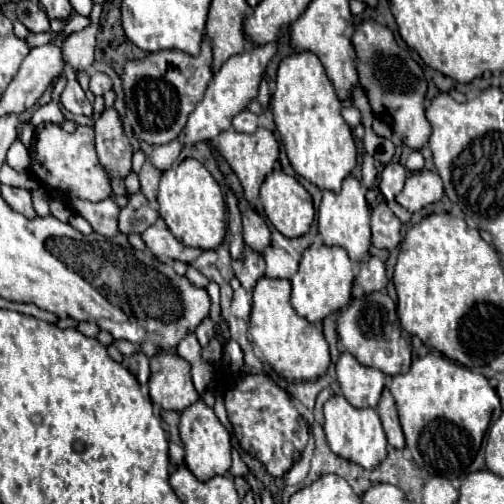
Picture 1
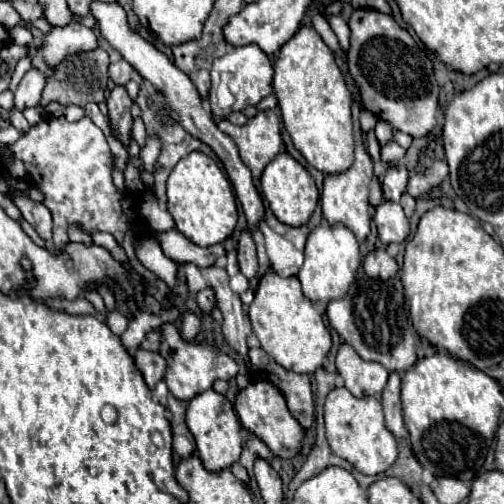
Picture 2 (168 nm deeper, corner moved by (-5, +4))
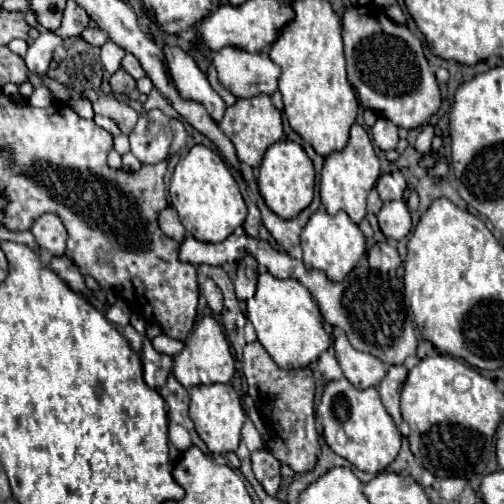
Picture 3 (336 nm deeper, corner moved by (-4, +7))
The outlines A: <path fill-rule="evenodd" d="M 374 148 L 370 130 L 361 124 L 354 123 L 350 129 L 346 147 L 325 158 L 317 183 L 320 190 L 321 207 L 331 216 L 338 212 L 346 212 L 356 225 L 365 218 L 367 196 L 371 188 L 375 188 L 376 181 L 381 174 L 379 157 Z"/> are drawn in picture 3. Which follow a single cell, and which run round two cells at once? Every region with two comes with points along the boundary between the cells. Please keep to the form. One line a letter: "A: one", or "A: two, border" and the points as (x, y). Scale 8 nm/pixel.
A: one

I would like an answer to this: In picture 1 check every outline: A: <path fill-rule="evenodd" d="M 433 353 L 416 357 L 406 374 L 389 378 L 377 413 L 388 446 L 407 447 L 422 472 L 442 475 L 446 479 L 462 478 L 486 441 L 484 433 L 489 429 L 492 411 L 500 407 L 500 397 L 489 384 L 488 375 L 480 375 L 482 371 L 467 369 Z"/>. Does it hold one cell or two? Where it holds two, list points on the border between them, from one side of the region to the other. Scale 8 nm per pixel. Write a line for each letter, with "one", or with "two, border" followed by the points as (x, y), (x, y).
A: two, border (386, 386), (395, 403), (397, 419), (403, 433), (405, 446)

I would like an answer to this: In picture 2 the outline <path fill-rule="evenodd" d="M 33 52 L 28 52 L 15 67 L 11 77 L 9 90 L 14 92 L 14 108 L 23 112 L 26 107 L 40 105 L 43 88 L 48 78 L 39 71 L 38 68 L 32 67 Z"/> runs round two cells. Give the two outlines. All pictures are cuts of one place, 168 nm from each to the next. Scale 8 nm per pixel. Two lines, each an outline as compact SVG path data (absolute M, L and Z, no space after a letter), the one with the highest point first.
M28 52L28 55L24 56L23 58L21 57L21 59L17 61L17 65L15 67L9 85L10 91L14 92L17 90L17 87L19 86L21 79L23 79L23 75L25 75L25 73L27 73L27 71L31 69L33 58L32 55L33 52Z
M32 67L23 75L17 90L14 91L14 108L23 112L26 107L40 105L43 88L48 78L39 71L38 68Z

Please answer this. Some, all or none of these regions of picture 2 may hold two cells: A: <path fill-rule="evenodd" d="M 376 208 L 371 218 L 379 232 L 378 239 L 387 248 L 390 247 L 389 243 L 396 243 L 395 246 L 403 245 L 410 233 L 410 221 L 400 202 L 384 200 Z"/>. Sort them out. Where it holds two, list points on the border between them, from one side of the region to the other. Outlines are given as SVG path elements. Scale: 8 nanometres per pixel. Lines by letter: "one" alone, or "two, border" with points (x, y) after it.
A: one

